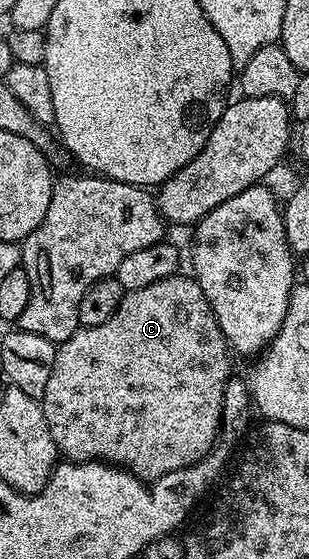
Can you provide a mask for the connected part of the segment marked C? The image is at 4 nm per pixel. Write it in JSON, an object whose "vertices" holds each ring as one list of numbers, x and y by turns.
{"vertices":[[176,274,153,282,153,286,141,286,141,290,124,291,121,304,111,318,101,322,101,326,80,326,65,343,58,345,53,358,53,370,49,370,49,382,45,382,45,394,41,401,49,434,53,434,56,453,64,461,76,464,102,462,126,468,140,480,153,481,173,470,188,468,205,458,219,439,223,420,223,395,231,372,231,360,227,357,229,345,215,321,213,310,201,290,199,281,190,275]]}

